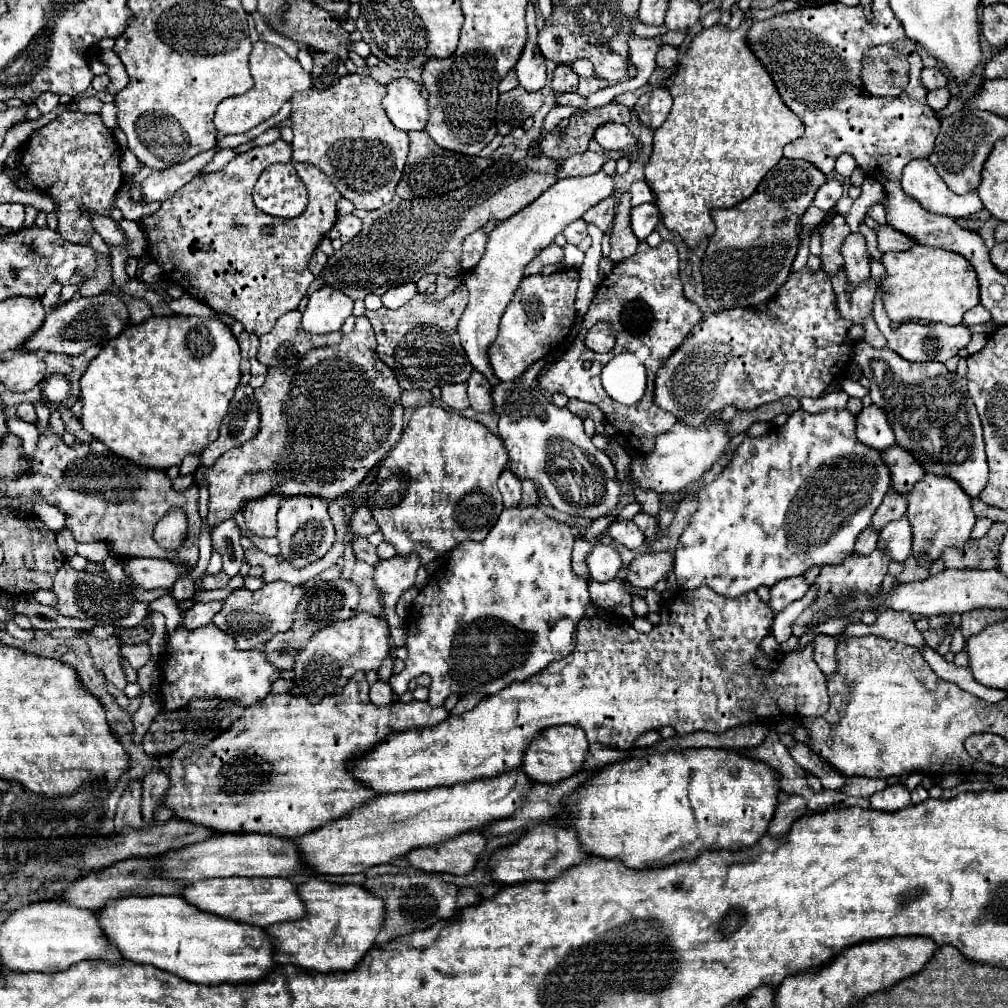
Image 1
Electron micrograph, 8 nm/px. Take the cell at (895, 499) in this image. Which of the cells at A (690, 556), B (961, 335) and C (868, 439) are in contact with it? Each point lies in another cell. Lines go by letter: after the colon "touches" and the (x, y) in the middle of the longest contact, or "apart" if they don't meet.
A: touches (879, 505)
B: apart
C: apart

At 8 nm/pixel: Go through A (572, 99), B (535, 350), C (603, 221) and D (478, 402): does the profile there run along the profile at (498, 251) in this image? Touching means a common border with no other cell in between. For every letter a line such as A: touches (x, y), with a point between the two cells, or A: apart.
A: apart
B: touches (497, 332)
C: touches (596, 204)
D: touches (483, 374)

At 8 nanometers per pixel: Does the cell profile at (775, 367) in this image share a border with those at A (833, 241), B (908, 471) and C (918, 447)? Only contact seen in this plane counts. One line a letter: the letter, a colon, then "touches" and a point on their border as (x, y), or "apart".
A: touches (825, 273)
B: apart
C: touches (852, 353)

